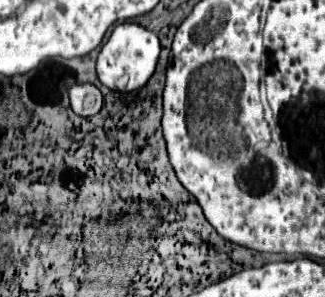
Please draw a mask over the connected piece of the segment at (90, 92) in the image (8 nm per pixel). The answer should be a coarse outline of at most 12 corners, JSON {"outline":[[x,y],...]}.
{"outline":[[92,83],[68,87],[72,111],[96,115],[102,93]]}

